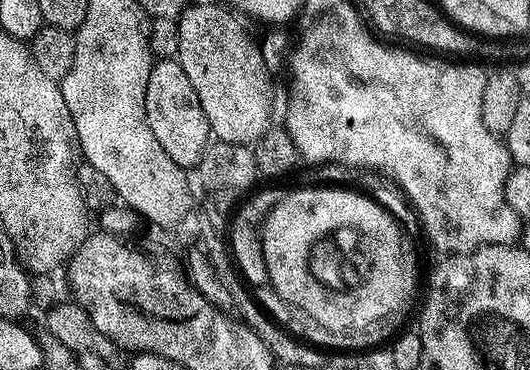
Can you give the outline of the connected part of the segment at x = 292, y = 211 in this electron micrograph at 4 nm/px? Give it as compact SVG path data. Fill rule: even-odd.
M306 187L303 191L286 193L283 201L279 203L267 217L262 227L264 259L267 261L267 277L269 286L276 289L279 300L299 307L308 317L312 317L320 325L333 331L355 331L365 327L378 325L381 319L394 315L410 299L414 291L414 282L418 279L418 259L414 256L414 247L410 239L402 235L402 227L377 203L358 191L341 191L338 187Z

